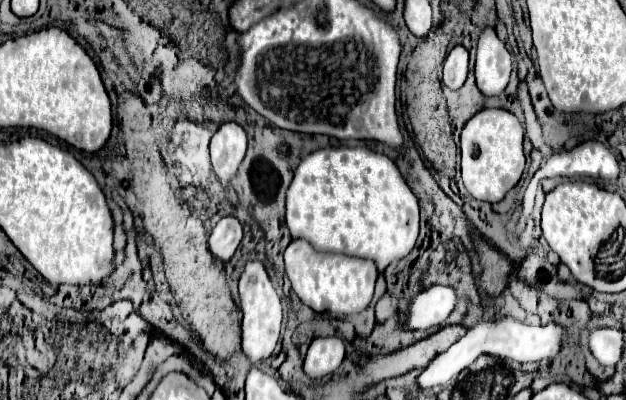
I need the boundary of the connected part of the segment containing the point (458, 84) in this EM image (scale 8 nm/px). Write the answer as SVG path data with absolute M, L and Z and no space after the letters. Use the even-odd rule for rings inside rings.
M454 46L444 60L444 84L450 90L462 88L468 74L468 50L464 46Z

